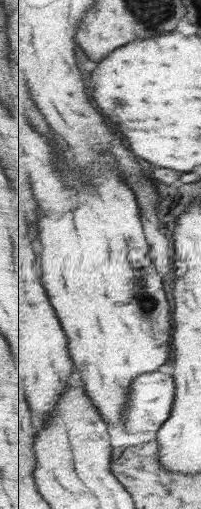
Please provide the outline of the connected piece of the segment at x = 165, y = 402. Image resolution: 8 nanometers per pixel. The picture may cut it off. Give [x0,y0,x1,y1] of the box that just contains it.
[124,371,176,434]

